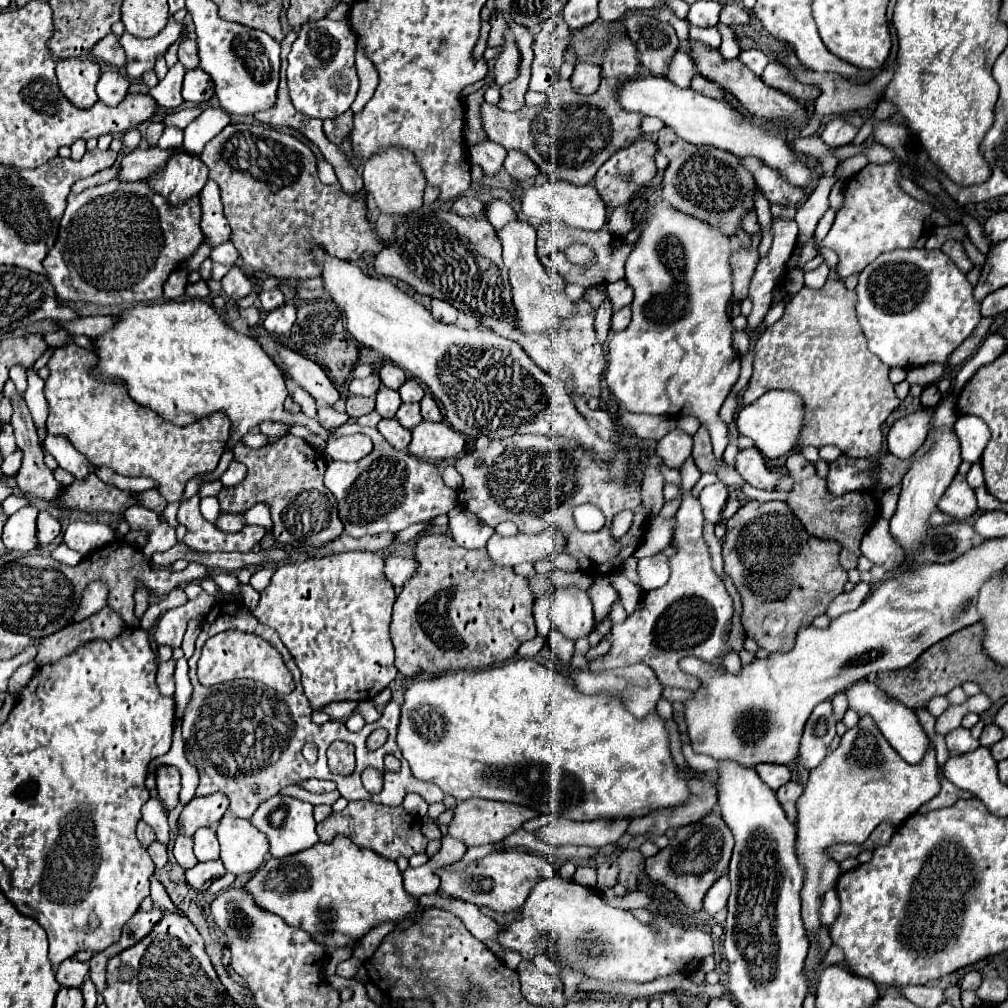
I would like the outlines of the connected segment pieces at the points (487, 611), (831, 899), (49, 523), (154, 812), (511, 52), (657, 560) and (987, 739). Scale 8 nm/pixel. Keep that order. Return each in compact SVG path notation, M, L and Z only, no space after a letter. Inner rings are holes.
M422 534L416 540L416 548L414 548L414 560L418 562L418 568L414 572L412 578L408 578L402 586L402 592L398 594L398 600L394 604L394 614L392 614L392 624L390 624L390 634L392 634L392 642L396 648L396 668L404 674L404 676L416 676L416 674L446 674L446 672L454 672L460 668L468 668L468 670L476 670L476 668L486 668L486 666L494 666L506 660L512 660L520 648L522 642L532 640L536 636L536 626L534 626L534 616L532 616L532 606L534 606L534 596L528 588L528 580L518 576L514 572L514 568L510 566L498 566L494 564L488 554L486 548L482 550L468 550L462 548L454 542L454 538L446 536L446 534Z
M828 890L824 894L822 906L820 906L820 922L822 922L822 926L830 926L838 918L838 912L840 912L838 894L836 894L836 890Z
M48 512L38 514L38 540L40 540L40 544L50 544L60 532L62 532L62 526L52 514L48 514Z
M150 798L144 806L142 806L142 820L146 824L150 824L156 832L156 838L164 844L168 844L168 820L166 820L166 812L162 808L162 802L158 798Z
M508 30L504 34L502 52L494 60L494 80L498 86L504 86L506 82L510 82L510 78L514 78L514 74L518 72L518 58L520 58L518 46L514 42L514 36Z
M656 554L638 560L638 576L640 576L640 586L646 592L664 586L670 576L668 558L664 554Z
M988 724L988 726L984 726L984 732L982 732L982 736L980 736L980 746L990 748L990 746L996 744L1002 736L1004 736L1004 732L1002 732L996 724Z

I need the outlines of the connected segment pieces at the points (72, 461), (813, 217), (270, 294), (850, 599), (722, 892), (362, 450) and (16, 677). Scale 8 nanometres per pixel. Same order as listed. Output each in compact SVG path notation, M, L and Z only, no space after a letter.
M48 436L44 444L46 444L46 450L58 460L60 468L72 472L76 480L84 480L94 470L94 466L86 460L86 456L80 454L78 450L74 450L74 446L70 446L70 442L66 442L66 438Z
M838 168L835 170L832 178L821 177L817 187L808 197L806 202L798 208L796 212L796 222L800 226L800 238L802 238L802 246L812 238L818 220L822 218L822 214L829 208L829 193L832 186L838 181Z
M278 288L260 292L260 304L262 304L262 308L264 308L266 312L270 312L270 310L274 310L274 308L278 308L278 306L284 304L284 294L282 294Z
M858 582L850 592L842 592L840 596L836 596L828 608L826 608L826 616L831 620L834 620L844 614L844 612L850 612L850 610L856 610L864 600L866 596L870 594L870 586L866 582Z
M722 876L722 878L710 888L710 892L706 894L706 898L704 898L704 910L706 910L708 914L718 914L720 910L726 908L728 896L730 896L730 880L728 880L728 876Z
M352 434L328 440L328 446L324 450L332 460L342 462L358 462L362 456L372 452L372 440L366 434Z
M28 662L28 664L22 664L20 668L16 668L16 672L10 676L10 686L8 686L8 692L12 696L16 696L20 692L20 688L32 678L36 670L36 662Z

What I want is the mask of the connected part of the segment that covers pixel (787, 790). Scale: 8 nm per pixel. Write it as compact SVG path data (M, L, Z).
M786 782L778 792L776 792L776 796L778 796L778 802L780 802L780 806L784 808L784 812L786 812L786 816L790 818L790 822L796 822L796 800L798 800L798 796L804 792L804 786L802 784L798 784L798 782Z

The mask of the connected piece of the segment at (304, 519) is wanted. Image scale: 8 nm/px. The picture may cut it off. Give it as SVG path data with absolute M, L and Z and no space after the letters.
M292 434L280 438L272 446L252 450L244 444L234 446L234 460L242 462L248 472L246 478L218 494L220 508L226 512L246 512L254 504L266 504L274 520L274 538L280 544L296 550L310 550L336 540L344 526L338 518L334 496L326 490L322 478L326 470L324 454Z

